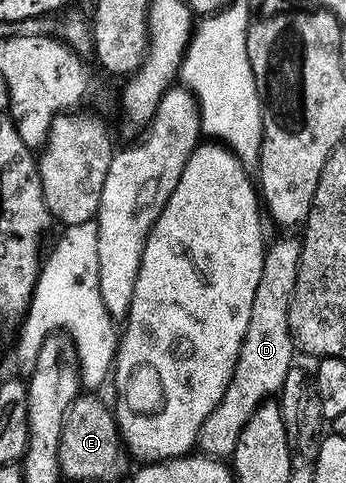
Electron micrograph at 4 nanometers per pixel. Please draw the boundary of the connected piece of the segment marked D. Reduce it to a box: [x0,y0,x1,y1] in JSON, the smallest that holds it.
[196,236,301,459]

